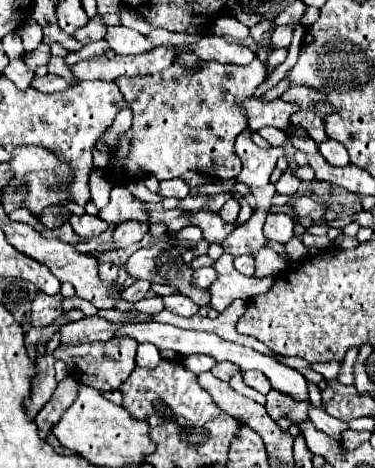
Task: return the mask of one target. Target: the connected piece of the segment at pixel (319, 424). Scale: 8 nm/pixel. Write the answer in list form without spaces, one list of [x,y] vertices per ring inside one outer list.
[[[310,406],[310,408],[308,408],[308,416],[310,416],[310,420],[314,422],[314,426],[316,426],[318,430],[326,432],[326,434],[332,436],[332,438],[340,438],[340,434],[342,434],[344,430],[348,430],[348,422],[342,422],[342,420],[330,416],[324,408]]]

